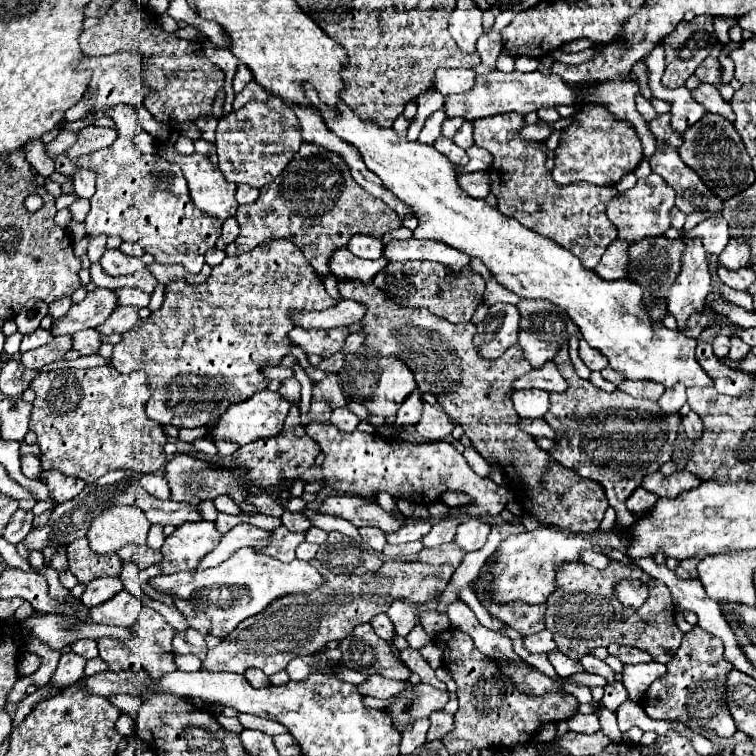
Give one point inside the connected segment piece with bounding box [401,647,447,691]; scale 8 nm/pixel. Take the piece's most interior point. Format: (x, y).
(410, 657)

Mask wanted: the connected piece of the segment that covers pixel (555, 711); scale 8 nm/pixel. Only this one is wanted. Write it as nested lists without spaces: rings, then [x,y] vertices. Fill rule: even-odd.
[[[447,629],[445,633],[435,637],[435,643],[443,649],[443,665],[449,669],[453,681],[457,683],[459,709],[455,713],[453,739],[445,743],[449,753],[471,753],[495,745],[505,745],[505,749],[527,745],[541,725],[575,715],[579,703],[573,695],[547,693],[543,697],[527,697],[519,693],[513,683],[493,667],[491,659],[481,655],[467,633]]]

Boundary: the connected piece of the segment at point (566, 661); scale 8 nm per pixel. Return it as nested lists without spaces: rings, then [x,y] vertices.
[[[551,651],[551,653],[547,653],[547,657],[549,657],[551,665],[555,667],[557,675],[561,675],[561,677],[569,677],[569,675],[573,675],[573,673],[583,671],[583,669],[581,669],[581,663],[571,661],[571,659],[565,657],[565,653],[561,653],[561,651]]]

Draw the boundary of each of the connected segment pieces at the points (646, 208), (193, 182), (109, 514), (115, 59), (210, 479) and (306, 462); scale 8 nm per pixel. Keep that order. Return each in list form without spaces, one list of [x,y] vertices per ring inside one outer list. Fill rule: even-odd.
[[[652,173],[646,178],[639,179],[636,185],[625,193],[618,193],[613,203],[607,207],[607,215],[613,221],[613,225],[617,227],[619,239],[635,243],[645,237],[665,235],[665,231],[669,229],[669,209],[673,205],[675,205],[673,187],[667,185],[659,175]]]
[[[167,145],[165,149],[161,149],[159,155],[165,157],[167,161],[175,161],[175,163],[183,169],[183,175],[185,175],[187,185],[189,185],[191,201],[193,201],[193,205],[195,205],[197,209],[201,209],[203,213],[209,213],[211,217],[217,217],[217,219],[221,219],[221,221],[227,221],[229,217],[235,217],[235,211],[237,211],[237,207],[239,207],[239,203],[235,201],[235,189],[237,189],[237,185],[225,181],[223,173],[209,161],[209,157],[199,155],[199,153],[179,155],[171,145]]]
[[[109,507],[91,523],[87,539],[89,539],[89,545],[95,553],[105,555],[105,553],[115,553],[129,543],[147,545],[149,527],[151,527],[151,523],[147,521],[147,517],[141,509],[137,509],[137,507]]]
[[[117,53],[117,55],[109,55],[109,57],[87,57],[87,55],[83,55],[77,69],[91,71],[89,93],[83,97],[83,101],[73,105],[65,113],[67,121],[77,121],[89,111],[97,113],[97,111],[101,111],[105,107],[111,107],[111,105],[117,105],[117,103],[129,103],[133,107],[143,105],[143,99],[145,99],[147,91],[141,85],[141,77],[139,77],[139,73],[143,69],[143,63],[141,63],[139,55],[133,55],[133,53]]]
[[[175,455],[167,465],[165,465],[165,479],[171,489],[171,499],[173,501],[185,501],[191,505],[197,505],[203,499],[213,501],[217,495],[231,495],[231,499],[241,507],[241,511],[253,513],[255,507],[245,503],[247,489],[243,487],[243,479],[239,479],[235,473],[227,471],[225,467],[217,467],[211,463],[205,463],[201,459],[195,459],[191,455]]]
[[[295,377],[285,379],[279,387],[281,397],[285,397],[291,403],[291,409],[289,409],[287,419],[283,423],[283,429],[277,437],[259,439],[255,443],[239,447],[233,453],[233,463],[239,469],[239,475],[245,477],[245,481],[249,481],[257,489],[279,487],[287,481],[295,481],[297,477],[301,477],[301,473],[305,473],[315,463],[315,457],[319,455],[317,443],[307,433],[303,433],[303,427],[299,423],[299,391],[301,391],[301,385]]]

